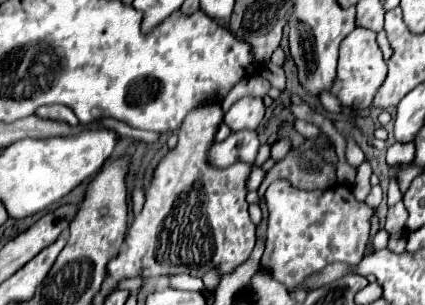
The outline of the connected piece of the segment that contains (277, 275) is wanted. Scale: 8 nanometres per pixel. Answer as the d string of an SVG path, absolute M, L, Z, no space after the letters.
M285 180L273 182L265 192L269 214L269 226L267 226L267 246L261 258L261 268L267 268L271 276L281 282L287 288L295 288L301 284L309 274L319 272L331 262L343 262L349 266L355 266L365 256L365 244L369 238L371 228L371 216L375 214L373 208L369 208L363 202L357 202L351 188L345 184L337 184L325 190L295 190Z

